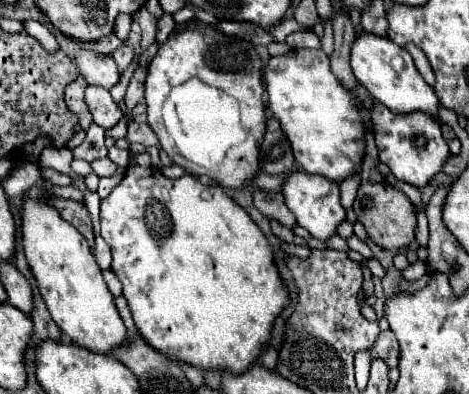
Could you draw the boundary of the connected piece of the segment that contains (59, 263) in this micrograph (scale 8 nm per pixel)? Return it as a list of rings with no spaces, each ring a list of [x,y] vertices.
[[[34,187],[26,193],[22,207],[24,251],[40,293],[64,335],[88,351],[108,355],[130,343],[128,329],[118,315],[114,297],[102,279],[102,271],[92,257],[88,241],[64,221],[54,207],[46,205],[42,197],[48,197],[48,193],[42,187]]]

